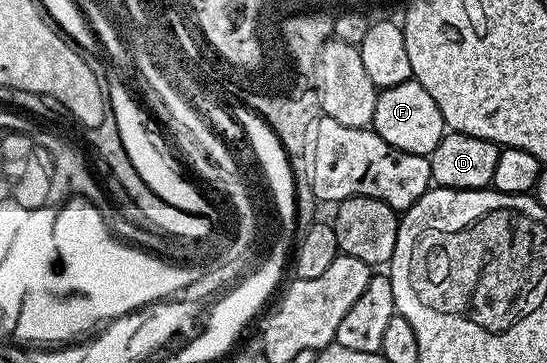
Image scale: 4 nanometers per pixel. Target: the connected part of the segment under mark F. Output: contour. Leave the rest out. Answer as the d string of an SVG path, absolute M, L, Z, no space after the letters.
M414 79L383 89L377 95L371 127L398 150L430 157L446 133L446 125L434 98Z

